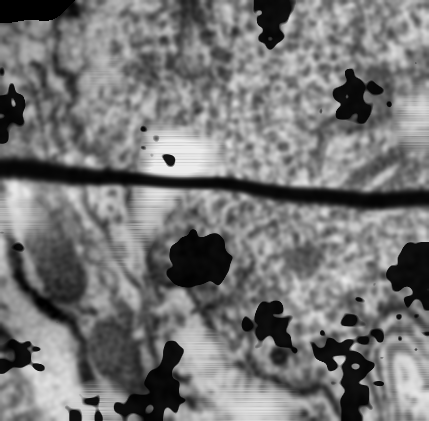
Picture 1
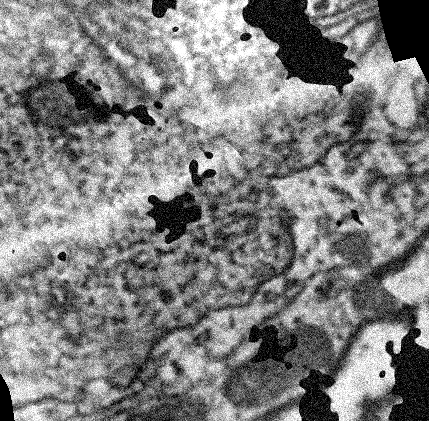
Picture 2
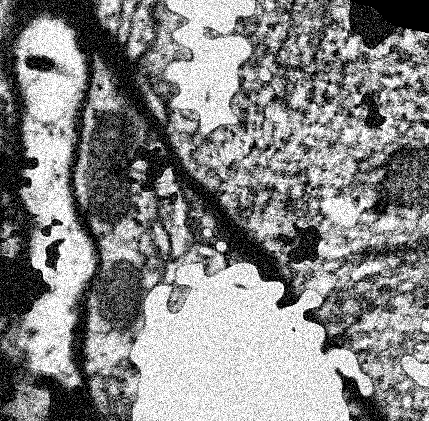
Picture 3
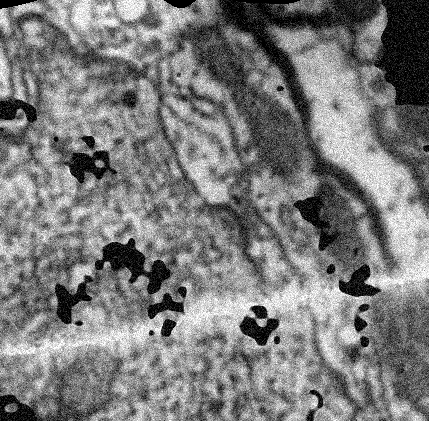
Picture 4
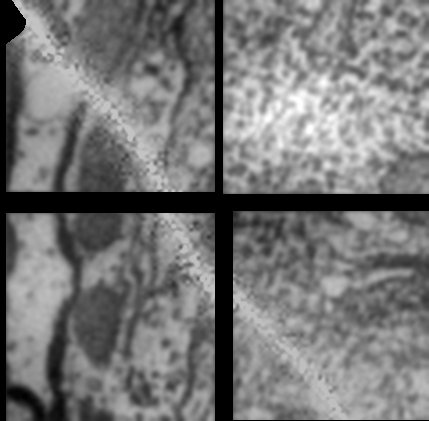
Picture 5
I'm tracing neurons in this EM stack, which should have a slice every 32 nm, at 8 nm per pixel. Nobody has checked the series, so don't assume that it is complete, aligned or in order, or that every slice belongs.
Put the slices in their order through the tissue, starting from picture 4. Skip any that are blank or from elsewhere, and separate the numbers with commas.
4, 1, 5, 3, 2

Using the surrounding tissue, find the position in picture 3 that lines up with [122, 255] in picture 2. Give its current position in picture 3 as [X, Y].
[250, 126]

